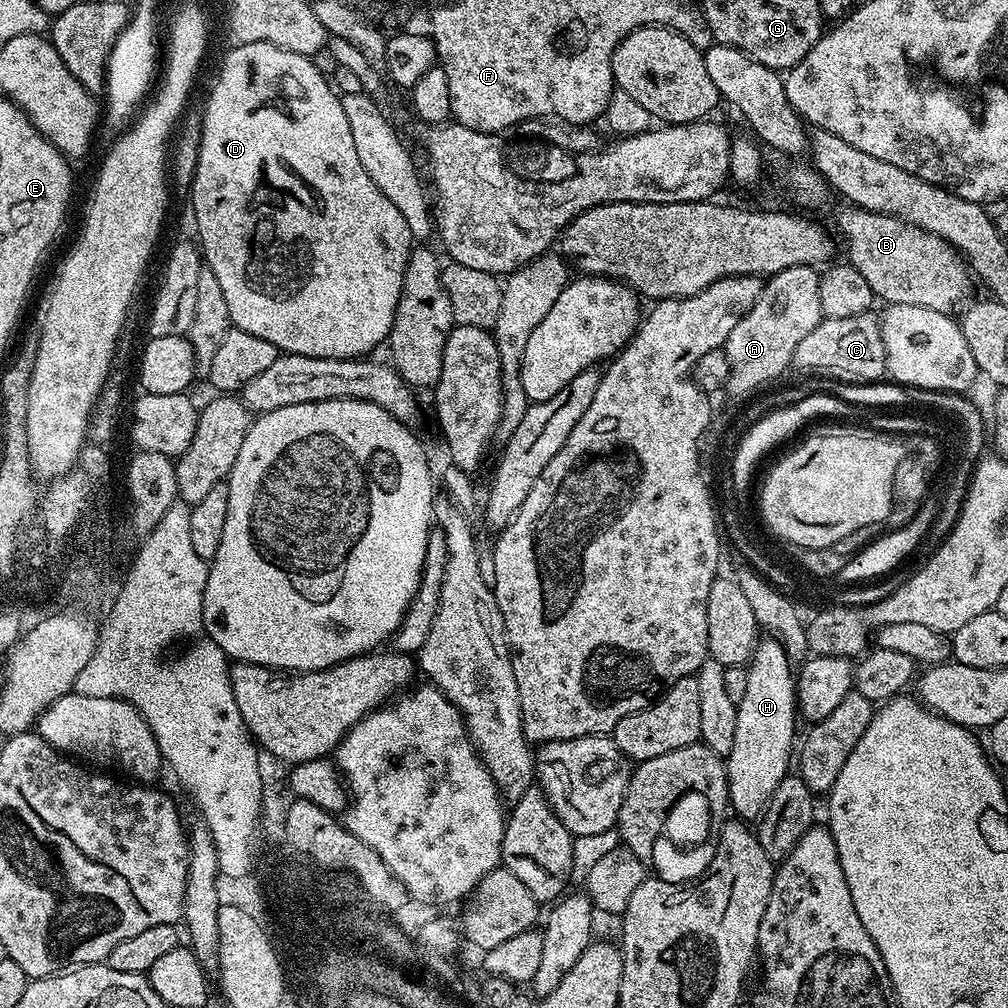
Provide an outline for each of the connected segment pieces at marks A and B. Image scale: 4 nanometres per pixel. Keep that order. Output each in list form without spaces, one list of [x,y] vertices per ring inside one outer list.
[[[806,264],[790,266],[775,276],[767,277],[758,302],[754,302],[742,322],[730,330],[724,343],[728,359],[726,392],[732,396],[751,397],[764,388],[763,384],[778,379],[787,368],[793,367],[794,350],[798,350],[802,338],[806,338],[806,334],[810,334],[822,319],[822,302],[818,300],[820,278],[821,273]]]
[[[855,206],[844,207],[836,216],[835,231],[838,236],[840,231],[843,251],[844,248],[848,251],[847,263],[866,278],[873,297],[880,299],[881,296],[885,305],[926,306],[926,310],[947,313],[952,308],[959,309],[969,299],[968,291],[974,285],[970,269],[963,256],[942,238],[896,216],[883,216],[881,212],[868,212]]]

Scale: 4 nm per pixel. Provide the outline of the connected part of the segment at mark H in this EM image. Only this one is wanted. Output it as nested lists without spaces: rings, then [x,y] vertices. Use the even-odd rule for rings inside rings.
[[[776,638],[761,639],[756,645],[752,659],[746,667],[746,695],[742,702],[736,705],[737,726],[734,730],[734,746],[728,751],[726,767],[728,769],[728,803],[731,811],[739,819],[752,822],[768,807],[774,790],[778,790],[778,782],[789,775],[788,763],[794,760],[794,741],[796,736],[796,720],[798,709],[796,707],[796,678],[794,664],[789,659],[788,652]]]

